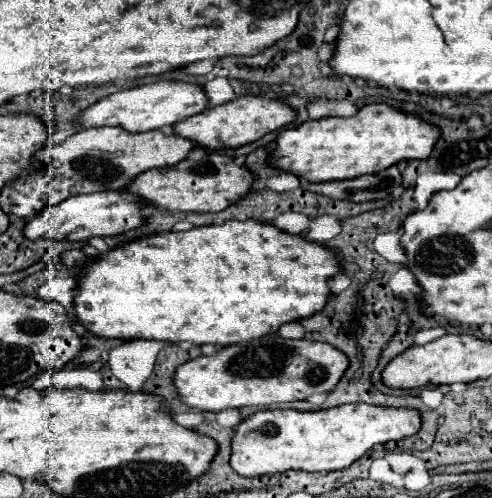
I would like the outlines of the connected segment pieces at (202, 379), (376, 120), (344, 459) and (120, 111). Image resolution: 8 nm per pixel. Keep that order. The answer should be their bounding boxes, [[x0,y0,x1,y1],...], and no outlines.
[[174,335,348,413],[270,103,440,183],[230,403,420,475],[80,81,208,133]]

